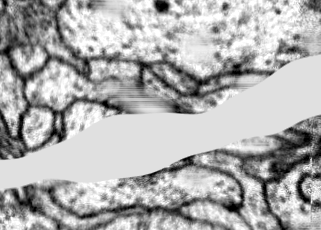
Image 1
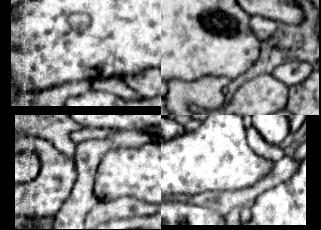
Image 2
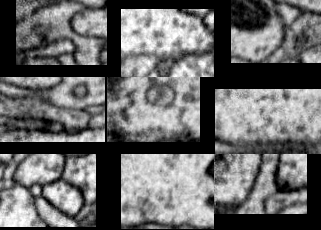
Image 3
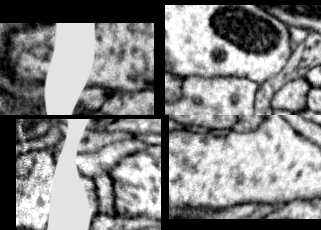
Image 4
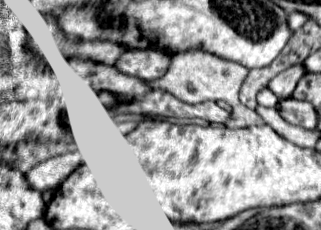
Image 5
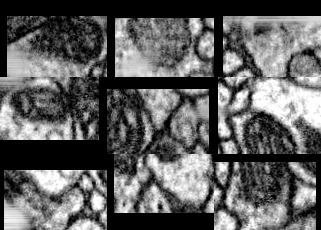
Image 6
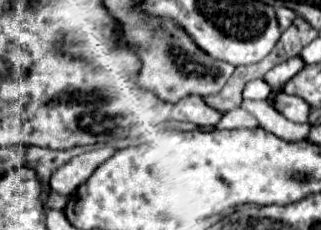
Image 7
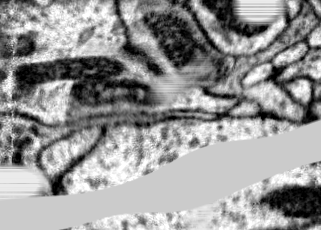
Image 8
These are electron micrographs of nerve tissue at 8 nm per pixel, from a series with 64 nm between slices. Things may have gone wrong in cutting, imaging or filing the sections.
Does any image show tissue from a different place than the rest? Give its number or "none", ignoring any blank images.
6

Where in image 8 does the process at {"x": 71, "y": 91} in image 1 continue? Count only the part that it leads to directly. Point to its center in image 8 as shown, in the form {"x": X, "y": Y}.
{"x": 291, "y": 56}

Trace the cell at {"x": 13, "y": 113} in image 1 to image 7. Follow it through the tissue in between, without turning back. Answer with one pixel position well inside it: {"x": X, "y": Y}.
{"x": 319, "y": 84}

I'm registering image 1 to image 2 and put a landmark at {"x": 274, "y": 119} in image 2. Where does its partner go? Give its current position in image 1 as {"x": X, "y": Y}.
{"x": 30, "y": 118}

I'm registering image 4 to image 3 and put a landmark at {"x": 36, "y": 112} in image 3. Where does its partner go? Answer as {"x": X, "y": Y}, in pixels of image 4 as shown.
{"x": 173, "y": 115}

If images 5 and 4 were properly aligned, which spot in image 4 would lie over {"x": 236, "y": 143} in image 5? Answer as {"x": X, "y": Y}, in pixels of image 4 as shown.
{"x": 250, "y": 146}

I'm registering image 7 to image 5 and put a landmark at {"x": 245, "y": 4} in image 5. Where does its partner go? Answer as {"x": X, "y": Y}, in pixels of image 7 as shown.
{"x": 226, "y": 5}

